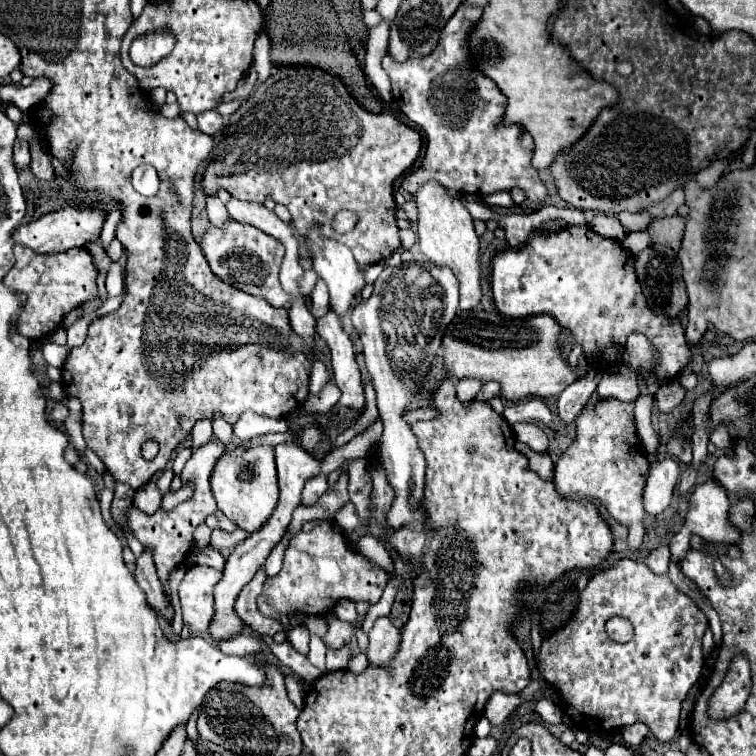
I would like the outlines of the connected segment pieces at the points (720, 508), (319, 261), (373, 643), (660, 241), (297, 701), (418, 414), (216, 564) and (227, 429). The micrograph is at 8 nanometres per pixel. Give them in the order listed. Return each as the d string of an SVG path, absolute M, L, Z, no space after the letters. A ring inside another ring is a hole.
M718 482L698 484L692 490L690 498L688 498L688 516L686 516L686 522L684 522L682 530L676 532L674 538L672 538L672 542L670 542L670 560L679 563L682 561L682 558L685 558L686 552L690 548L690 534L700 534L702 540L716 542L718 546L730 546L730 544L738 542L740 532L728 520L728 506L730 506L728 494L726 494L726 490Z
M314 226L314 230L310 230L310 236L306 238L306 244L308 244L308 248L312 252L312 258L314 258L314 270L318 272L318 276L328 286L328 292L330 292L330 308L338 314L338 318L342 318L356 304L354 302L356 296L366 286L364 272L358 268L352 252L344 244L338 244L338 242L332 242L328 238L322 238L318 226Z
M378 618L372 630L368 632L368 652L366 652L368 662L380 666L388 664L398 652L398 644L394 644L396 640L398 640L398 632L394 632L390 618Z
M680 216L660 218L652 222L648 232L652 236L652 244L636 256L636 276L642 286L642 292L646 294L650 310L654 310L654 314L664 314L670 320L676 320L680 318L680 314L688 304L686 286L682 280L682 268L678 262L678 250L684 234L684 220Z
M293 673L285 676L285 685L290 700L296 705L296 707L302 711L304 708L305 693L302 691L298 684L299 678Z
M432 404L430 406L424 406L424 408L418 408L418 410L412 410L406 414L406 420L410 424L414 424L416 420L432 420L434 416L438 416L438 408L434 408Z
M208 546L208 548L202 548L202 550L196 552L196 556L194 556L194 564L202 564L202 566L206 564L206 566L210 566L210 568L222 570L224 564L226 564L226 558L224 558L218 550L214 550L212 546Z
M214 414L214 418L212 418L212 430L214 430L214 434L220 438L220 442L222 442L224 446L232 446L232 442L234 442L232 426L226 424L220 414Z

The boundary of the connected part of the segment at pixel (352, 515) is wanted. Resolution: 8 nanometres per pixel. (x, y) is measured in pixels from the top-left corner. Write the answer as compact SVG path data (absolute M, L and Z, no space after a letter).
M351 502L345 504L334 517L336 523L345 530L353 530L359 526L359 518Z

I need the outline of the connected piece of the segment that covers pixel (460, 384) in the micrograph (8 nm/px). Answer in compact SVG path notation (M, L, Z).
M462 378L456 382L456 398L460 402L468 402L476 396L476 392L480 390L482 382L480 380L472 380L472 378Z

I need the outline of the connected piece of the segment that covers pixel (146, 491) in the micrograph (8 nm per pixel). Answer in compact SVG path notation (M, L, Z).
M150 482L150 484L146 484L146 488L140 488L136 492L134 504L146 514L154 514L154 510L160 508L162 498L164 498L164 494L158 490L158 486L154 482Z

